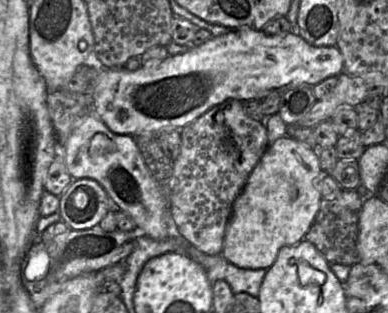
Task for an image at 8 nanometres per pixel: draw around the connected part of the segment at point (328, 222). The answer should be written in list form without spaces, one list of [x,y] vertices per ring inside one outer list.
[[[343,190],[334,199],[322,198],[319,211],[305,236],[329,263],[353,266],[360,262],[357,248],[359,217],[364,199],[357,190]]]

